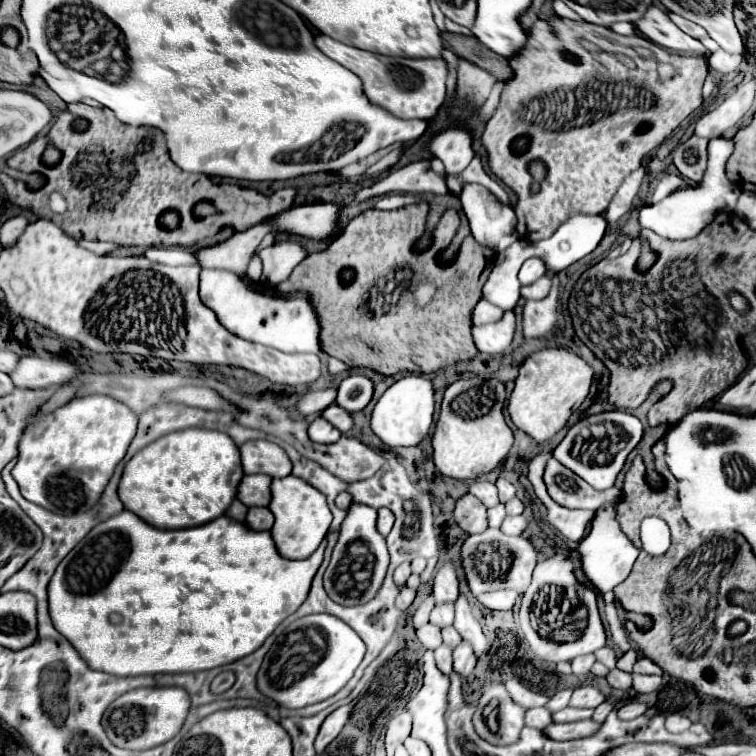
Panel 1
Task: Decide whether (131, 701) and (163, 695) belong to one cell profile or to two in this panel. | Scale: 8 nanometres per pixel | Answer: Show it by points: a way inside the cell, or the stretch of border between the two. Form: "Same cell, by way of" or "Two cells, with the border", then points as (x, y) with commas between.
Same cell, by way of (141, 701)

